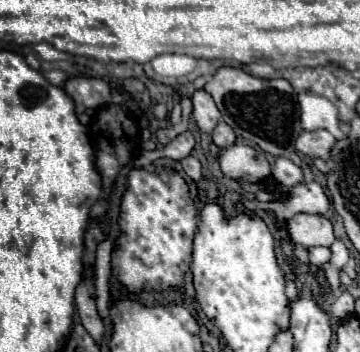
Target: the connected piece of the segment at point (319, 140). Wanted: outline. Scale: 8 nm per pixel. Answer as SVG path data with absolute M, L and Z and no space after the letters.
M316 129L316 131L308 131L308 133L302 133L298 139L296 139L296 149L314 159L324 159L324 161L330 161L330 151L334 147L336 139L326 131L326 129Z

